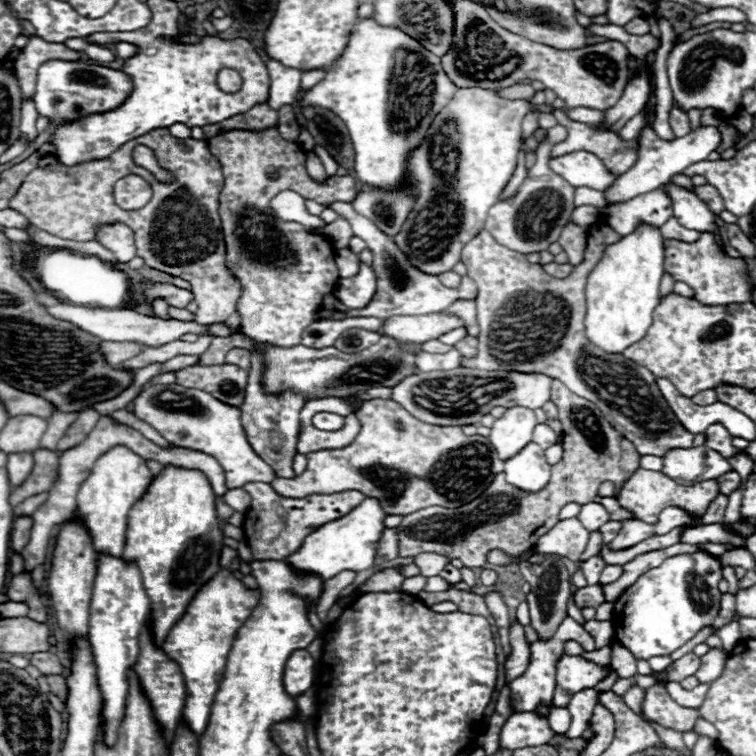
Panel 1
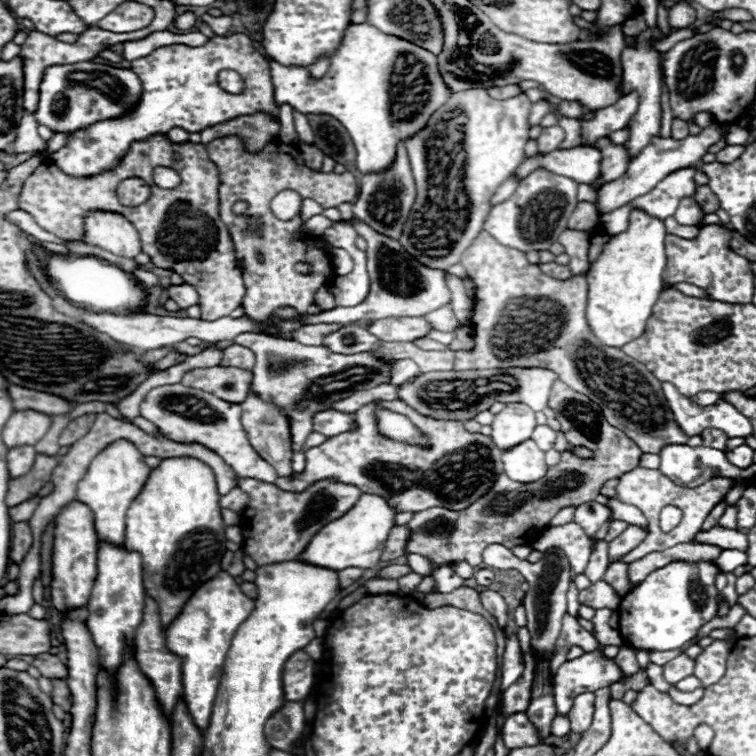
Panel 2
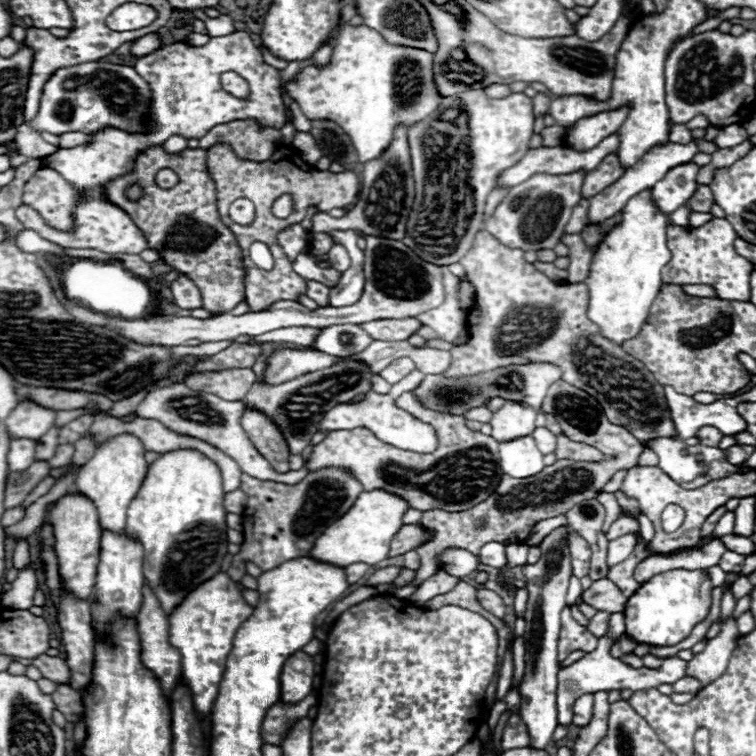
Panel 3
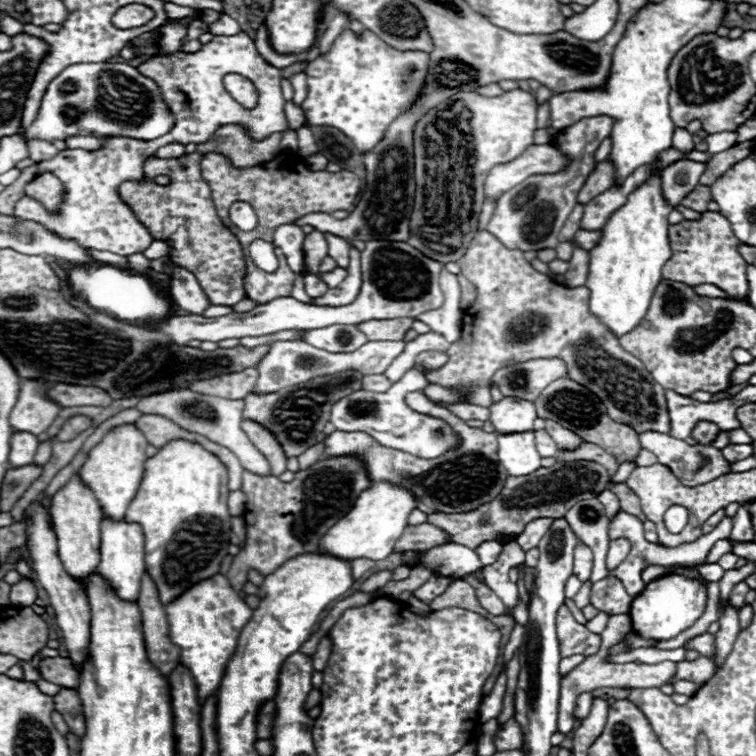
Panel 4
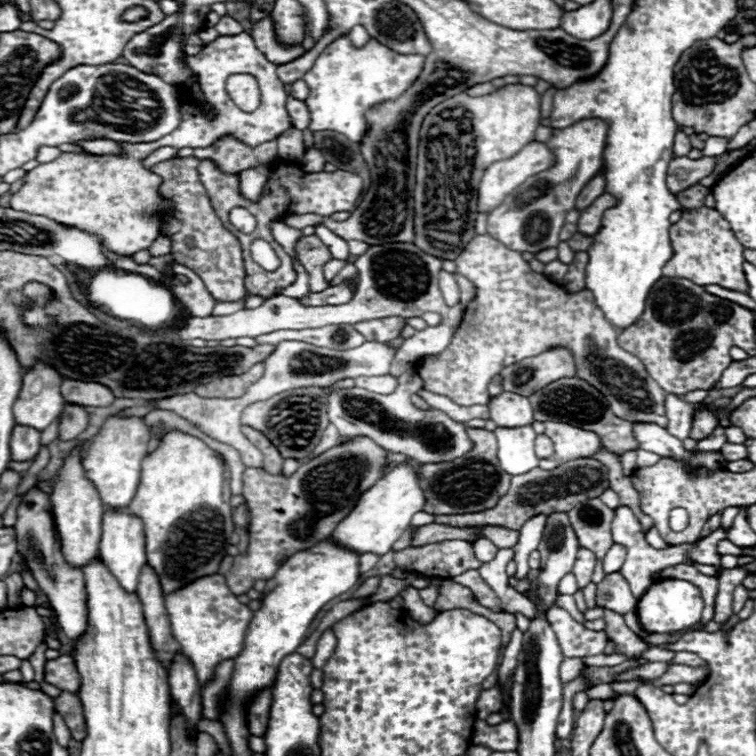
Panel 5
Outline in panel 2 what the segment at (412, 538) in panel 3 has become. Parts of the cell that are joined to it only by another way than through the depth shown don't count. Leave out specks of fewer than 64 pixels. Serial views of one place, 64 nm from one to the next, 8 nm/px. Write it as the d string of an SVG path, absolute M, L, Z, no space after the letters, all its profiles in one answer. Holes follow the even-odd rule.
M394 526L390 530L390 534L388 534L388 540L386 540L386 546L384 546L384 554L382 554L382 562L402 556L406 542L408 542L408 528L406 526Z

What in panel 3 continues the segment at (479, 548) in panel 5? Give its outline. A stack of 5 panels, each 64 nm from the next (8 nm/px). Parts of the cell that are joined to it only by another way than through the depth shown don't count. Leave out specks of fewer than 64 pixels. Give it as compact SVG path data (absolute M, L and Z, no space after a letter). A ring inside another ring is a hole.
M490 542L488 546L484 546L482 554L480 554L480 562L484 566L492 566L492 568L504 568L506 562L506 546L504 544L496 544Z

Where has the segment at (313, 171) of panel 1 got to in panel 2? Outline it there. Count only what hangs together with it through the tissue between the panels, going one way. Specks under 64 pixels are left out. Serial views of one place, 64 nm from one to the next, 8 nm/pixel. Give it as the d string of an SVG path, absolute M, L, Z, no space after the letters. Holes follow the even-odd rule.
M298 144L298 148L300 148L300 152L302 152L302 158L304 158L304 162L306 162L306 166L310 168L310 170L314 170L314 172L320 172L322 170L322 158L324 158L324 154L312 144L312 146L308 146L308 144Z

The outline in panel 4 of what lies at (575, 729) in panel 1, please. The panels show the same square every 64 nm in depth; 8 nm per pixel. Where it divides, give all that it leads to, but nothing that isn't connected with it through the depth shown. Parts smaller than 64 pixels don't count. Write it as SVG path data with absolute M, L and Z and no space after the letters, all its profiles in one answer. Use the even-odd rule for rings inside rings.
M582 693L578 696L574 710L574 716L578 718L578 720L582 720L582 718L588 716L593 699L594 697L591 693Z

